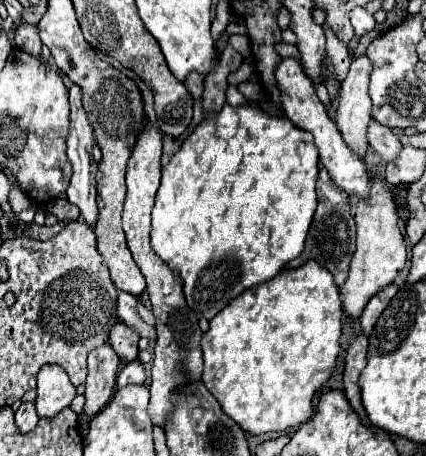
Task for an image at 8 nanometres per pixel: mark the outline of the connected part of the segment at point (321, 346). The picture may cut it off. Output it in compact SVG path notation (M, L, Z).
M311 260L299 268L283 270L269 282L245 290L209 322L209 332L205 332L201 340L205 360L203 382L217 398L223 412L229 414L245 432L265 434L299 428L315 414L313 398L333 376L341 350L341 320L343 310L339 288L325 266Z

